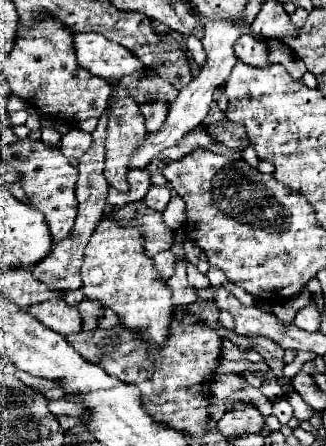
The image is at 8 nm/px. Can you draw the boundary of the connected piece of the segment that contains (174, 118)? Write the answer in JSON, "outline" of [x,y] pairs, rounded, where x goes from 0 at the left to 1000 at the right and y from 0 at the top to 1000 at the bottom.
{"outline":[[[635,45],[629,85],[617,90],[617,94],[623,94],[623,108],[629,108],[629,117],[635,117],[635,139],[629,139],[629,148],[623,148],[617,161],[592,175],[592,184],[574,188],[574,193],[549,206],[543,224],[518,238],[518,256],[512,256],[506,278],[500,278],[482,296],[451,300],[445,314],[439,314],[439,323],[414,332],[414,341],[408,341],[402,363],[390,368],[390,377],[408,381],[408,377],[445,377],[445,372],[457,372],[463,354],[469,354],[482,341],[494,341],[494,336],[506,336],[506,332],[543,323],[549,309],[561,309],[580,291],[604,287],[604,283],[623,274],[623,265],[629,265],[635,251],[641,251],[641,233],[647,233],[647,224],[653,224],[653,215],[660,215],[660,202],[702,175],[702,166],[709,166],[709,157],[715,157],[715,148],[721,148],[721,139],[727,139],[727,130],[721,130],[721,121],[715,121],[721,85],[733,85],[739,76],[752,76],[758,63],[764,63],[764,58],[752,58],[752,49],[721,54],[721,49],[653,49],[653,45]]]}

